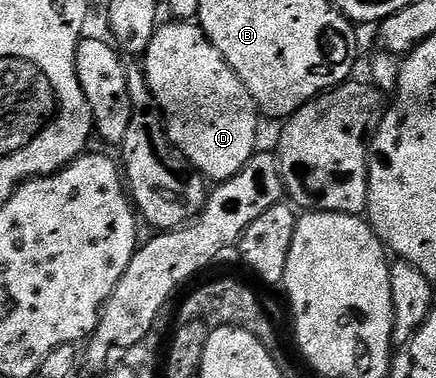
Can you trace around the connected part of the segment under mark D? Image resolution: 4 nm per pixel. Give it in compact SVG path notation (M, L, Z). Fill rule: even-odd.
M161 23L159 27L157 27L147 52L143 53L142 67L144 69L144 76L148 79L148 88L152 92L152 97L156 100L156 107L160 109L163 115L164 127L168 134L168 140L171 142L173 148L178 149L179 152L184 155L184 159L188 160L201 176L212 182L223 182L230 179L234 174L238 174L238 170L242 170L242 166L246 166L246 162L250 162L250 158L258 151L256 131L260 128L260 120L262 121L262 116L256 107L256 103L250 94L250 90L246 90L242 78L238 78L238 74L234 74L234 70L226 62L226 58L222 58L222 54L218 54L218 50L210 42L210 38L206 38L206 34L200 29L199 23L171 23L172 24Z

